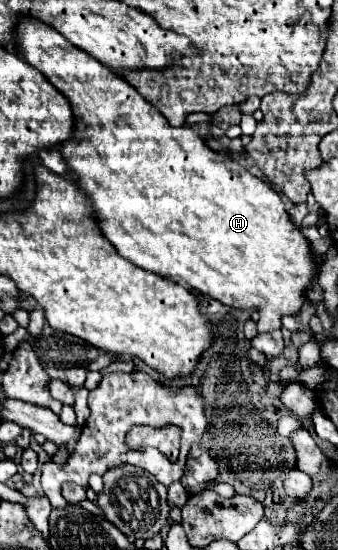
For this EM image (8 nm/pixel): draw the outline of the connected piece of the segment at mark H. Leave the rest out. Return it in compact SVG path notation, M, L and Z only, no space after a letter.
M24 17L16 29L16 37L18 37L18 45L20 45L20 53L24 55L24 59L36 67L60 93L64 93L72 105L74 117L76 117L76 129L74 135L76 139L68 141L68 145L60 147L60 153L66 161L66 165L80 177L78 187L90 197L92 205L94 205L94 213L100 221L100 229L104 233L104 237L116 247L116 251L132 261L134 265L156 273L164 279L174 279L176 283L182 283L184 287L194 289L196 293L202 295L210 295L212 299L220 301L222 305L228 305L232 309L256 309L260 311L260 331L270 331L270 329L280 329L282 327L282 317L284 315L292 315L296 317L306 301L306 291L312 287L318 267L322 263L320 257L316 257L312 253L310 241L302 235L302 231L294 225L294 221L290 219L290 215L284 209L284 203L280 199L280 195L266 185L262 179L254 177L250 171L246 171L242 165L238 165L232 157L222 155L222 153L214 153L196 131L192 131L190 127L170 127L168 121L158 113L158 109L154 109L126 79L118 77L116 73L112 73L110 69L106 69L100 61L94 61L94 57L90 57L88 53L82 53L82 49L70 45L70 41L66 41L56 29L50 29L48 25L44 25L42 21L36 21L32 17Z

